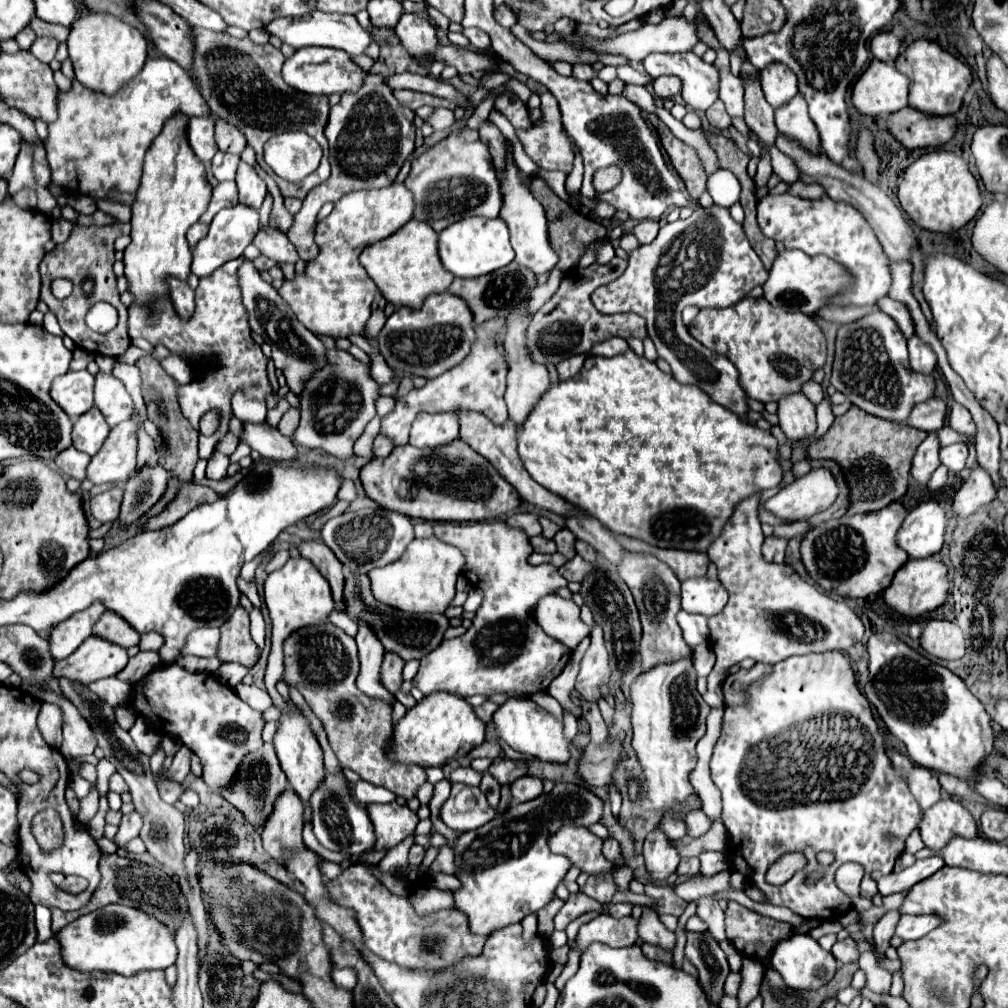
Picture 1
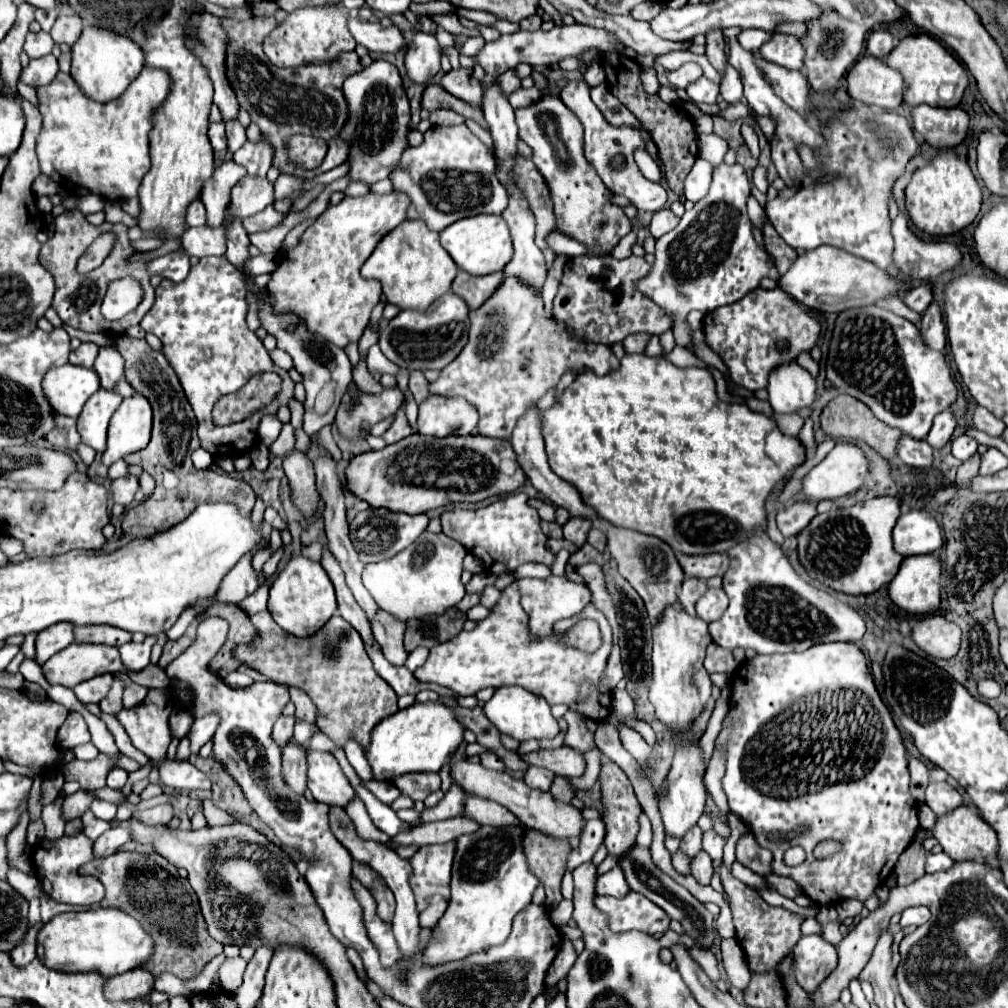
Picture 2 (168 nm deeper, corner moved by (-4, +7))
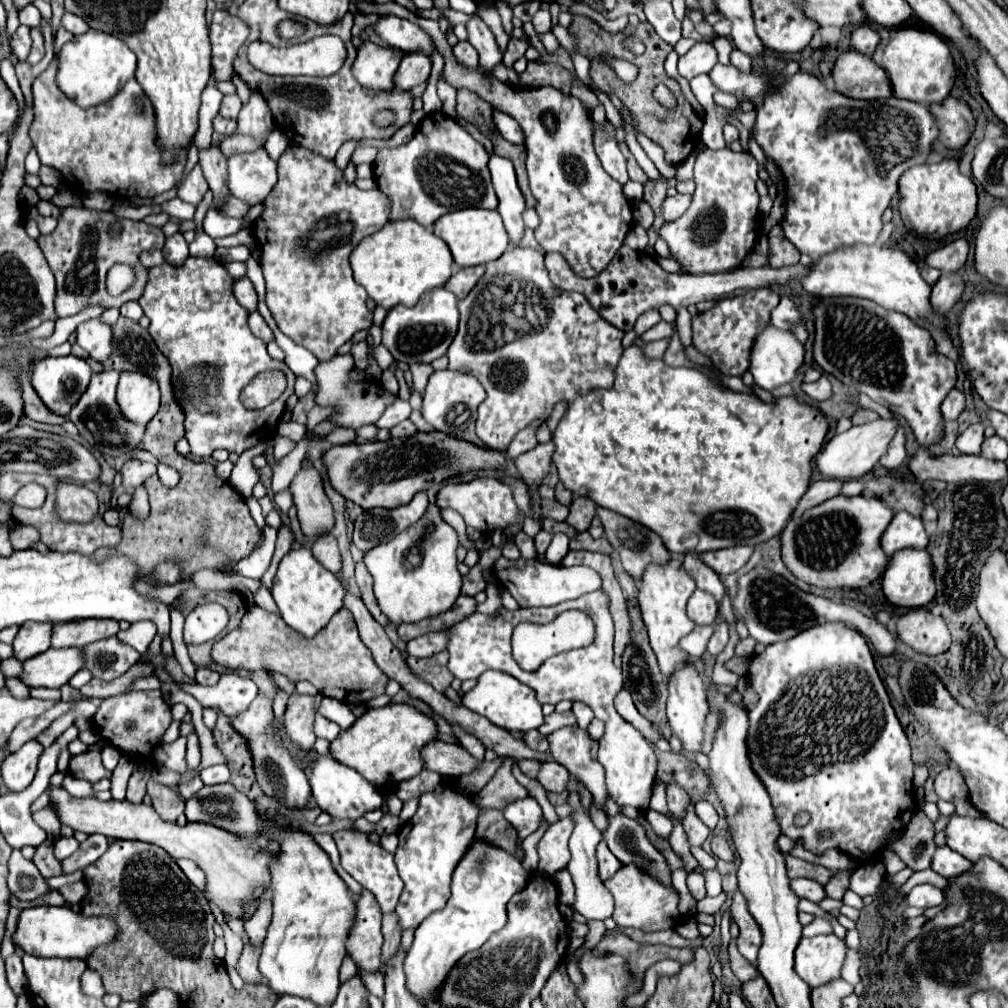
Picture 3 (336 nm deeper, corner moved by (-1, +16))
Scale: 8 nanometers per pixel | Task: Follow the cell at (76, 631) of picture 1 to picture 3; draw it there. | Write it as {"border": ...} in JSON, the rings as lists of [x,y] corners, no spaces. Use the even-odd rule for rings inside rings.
{"border":[[[25,622],[13,640],[15,658],[25,662],[27,658],[33,658],[33,656],[45,652],[51,646],[51,636],[53,636],[51,622],[43,622],[43,624]]]}

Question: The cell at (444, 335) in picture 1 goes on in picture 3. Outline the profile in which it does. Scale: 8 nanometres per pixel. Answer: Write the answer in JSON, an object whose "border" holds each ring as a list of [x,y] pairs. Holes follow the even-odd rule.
{"border":[[[435,288],[423,294],[413,308],[395,306],[387,312],[387,318],[383,322],[383,346],[393,354],[397,362],[429,364],[435,358],[447,354],[447,348],[457,334],[457,324],[459,324],[457,296],[447,288]]]}

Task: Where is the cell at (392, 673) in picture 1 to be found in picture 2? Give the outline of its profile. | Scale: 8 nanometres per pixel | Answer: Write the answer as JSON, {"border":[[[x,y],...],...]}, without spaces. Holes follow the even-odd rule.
{"border":[[[378,609],[378,615],[372,619],[372,631],[376,641],[382,647],[384,657],[392,665],[404,665],[408,653],[404,651],[402,637],[404,637],[404,623],[394,619],[390,613]]]}

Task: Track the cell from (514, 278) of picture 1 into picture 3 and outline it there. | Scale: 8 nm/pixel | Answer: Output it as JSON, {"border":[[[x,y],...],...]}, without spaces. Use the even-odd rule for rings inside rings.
{"border":[[[473,266],[473,268],[457,268],[455,274],[447,280],[445,288],[449,288],[459,300],[463,300],[473,286],[477,284],[477,280],[485,274],[485,266]]]}

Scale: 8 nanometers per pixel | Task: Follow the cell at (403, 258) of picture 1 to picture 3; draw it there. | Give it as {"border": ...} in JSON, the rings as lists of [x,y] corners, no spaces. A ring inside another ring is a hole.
{"border":[[[395,220],[387,222],[381,232],[367,236],[363,244],[353,250],[351,268],[355,282],[367,290],[369,298],[373,298],[377,306],[391,310],[397,304],[415,306],[421,294],[443,286],[453,274],[453,256],[449,246],[419,222]]]}

